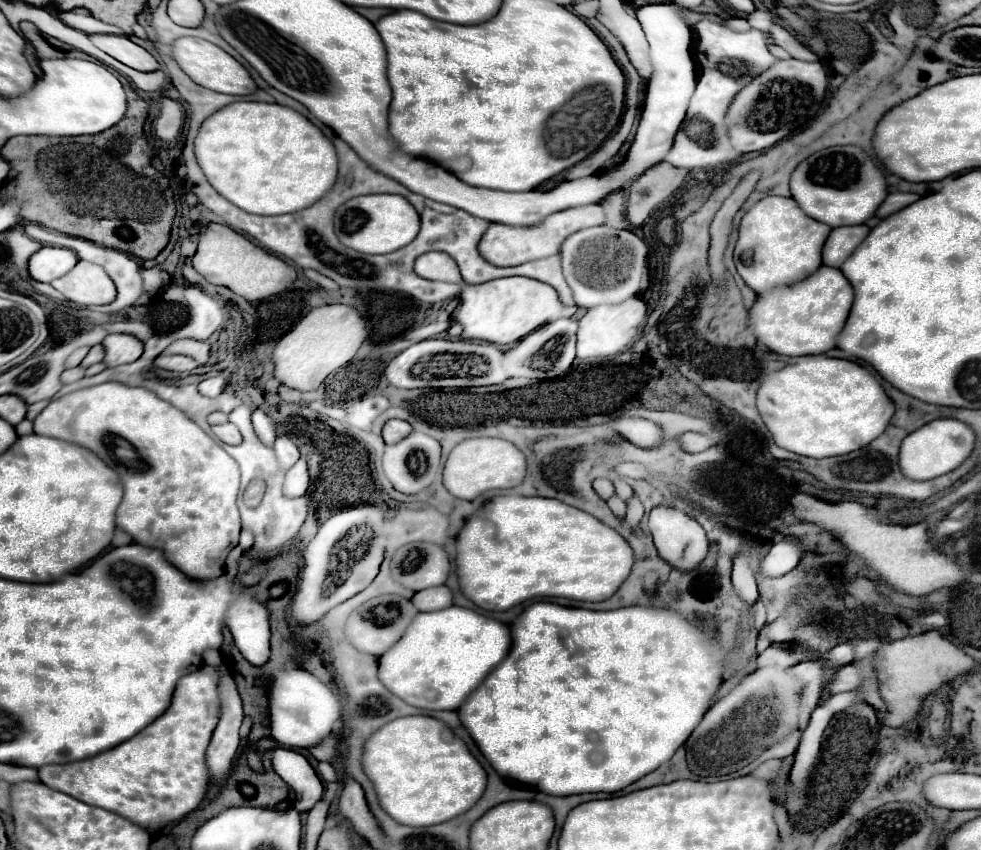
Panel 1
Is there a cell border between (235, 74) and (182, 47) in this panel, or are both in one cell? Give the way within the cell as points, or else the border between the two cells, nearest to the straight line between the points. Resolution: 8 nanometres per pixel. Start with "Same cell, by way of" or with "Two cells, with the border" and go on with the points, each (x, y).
Same cell, by way of (233, 68), (188, 57)

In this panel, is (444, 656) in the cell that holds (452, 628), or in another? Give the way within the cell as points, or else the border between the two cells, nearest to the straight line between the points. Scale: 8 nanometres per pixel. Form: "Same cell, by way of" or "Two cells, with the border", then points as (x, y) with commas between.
Same cell, by way of (449, 643)

